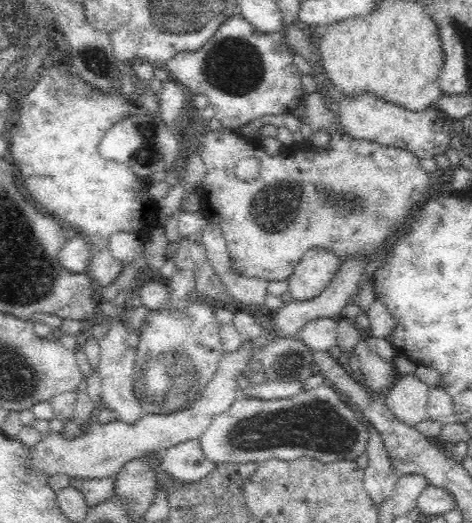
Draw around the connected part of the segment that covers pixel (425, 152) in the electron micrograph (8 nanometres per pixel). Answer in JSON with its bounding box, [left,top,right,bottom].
[339,94,453,160]

